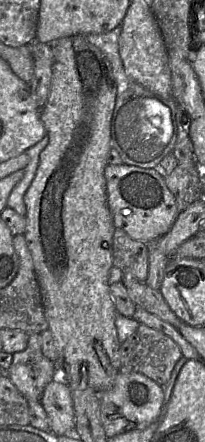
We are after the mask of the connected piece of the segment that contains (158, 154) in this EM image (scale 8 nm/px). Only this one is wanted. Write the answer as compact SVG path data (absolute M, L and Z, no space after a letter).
M121 25L103 34L86 35L87 40L98 47L110 61L117 83L116 103L110 125L111 146L119 152L122 164L156 168L161 160L173 151L176 144L177 103L173 96L160 97L127 76L119 54L120 33Z

